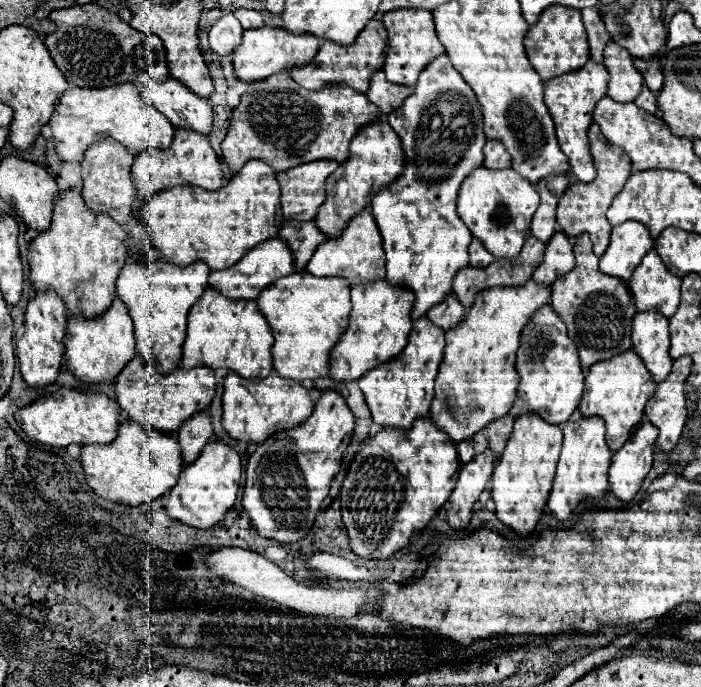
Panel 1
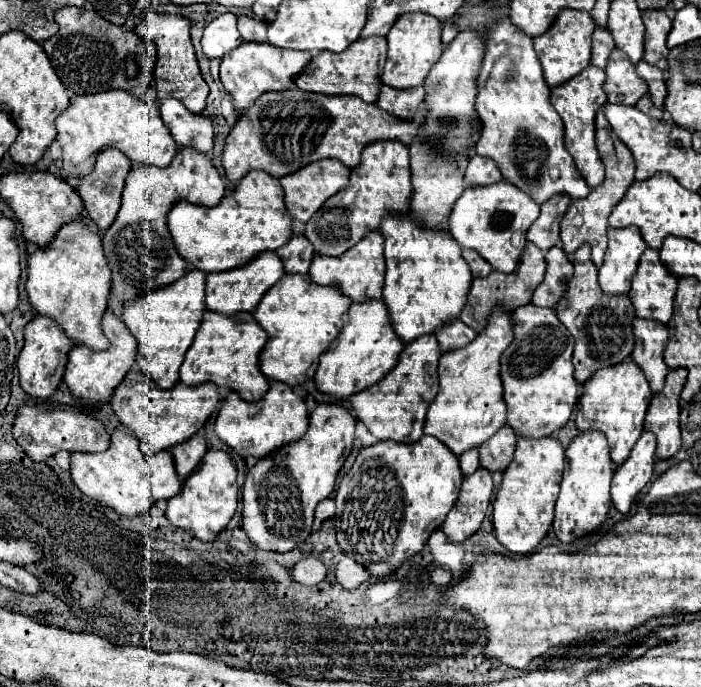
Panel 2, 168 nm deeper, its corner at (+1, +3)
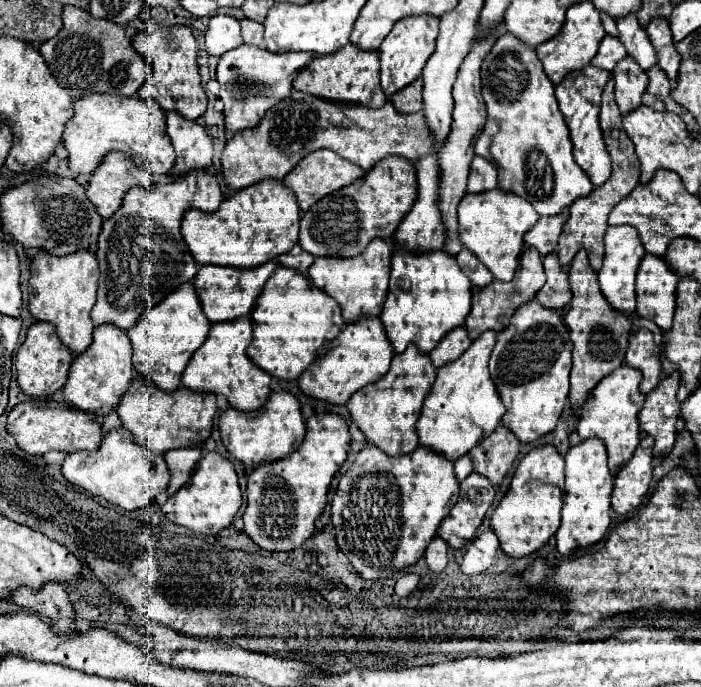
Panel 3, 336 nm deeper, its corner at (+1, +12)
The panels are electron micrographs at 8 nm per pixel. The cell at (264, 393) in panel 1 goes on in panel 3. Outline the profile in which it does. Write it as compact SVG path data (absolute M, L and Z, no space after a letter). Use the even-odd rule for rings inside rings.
M281 390L271 392L263 412L257 416L249 416L237 408L223 410L219 416L219 432L225 448L245 466L253 468L261 462L281 460L281 456L289 456L289 452L295 452L305 438L305 420L301 416L299 400L293 394Z

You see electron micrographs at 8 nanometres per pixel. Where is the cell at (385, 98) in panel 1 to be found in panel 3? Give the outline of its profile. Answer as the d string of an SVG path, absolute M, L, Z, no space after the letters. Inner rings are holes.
M417 78L409 86L401 88L399 92L391 94L389 100L397 108L397 112L409 114L409 112L419 112L421 110L421 90L423 90L423 80Z

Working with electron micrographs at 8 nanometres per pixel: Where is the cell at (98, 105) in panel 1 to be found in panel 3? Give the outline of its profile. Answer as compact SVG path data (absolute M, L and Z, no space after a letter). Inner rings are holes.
M89 94L75 100L75 114L65 124L63 144L69 152L69 168L75 174L91 174L105 152L121 150L135 164L151 174L169 174L175 164L175 150L167 136L165 112L157 102L111 94Z

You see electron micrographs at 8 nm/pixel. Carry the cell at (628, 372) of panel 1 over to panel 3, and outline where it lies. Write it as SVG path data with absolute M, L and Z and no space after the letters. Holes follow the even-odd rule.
M621 364L617 370L613 370L609 376L605 376L593 388L587 402L579 410L577 434L579 434L581 440L593 438L593 436L605 440L611 474L619 472L619 468L633 456L633 452L635 452L635 448L639 444L639 420L637 420L637 414L641 412L641 408L645 404L645 394L639 390L641 380L643 380L643 374L637 368Z

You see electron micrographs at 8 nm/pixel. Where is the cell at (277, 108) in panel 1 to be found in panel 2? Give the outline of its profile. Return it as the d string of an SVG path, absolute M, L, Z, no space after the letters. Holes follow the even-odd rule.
M299 89L265 93L239 119L223 149L223 169L233 183L239 183L253 169L261 169L279 179L327 157L339 159L347 167L357 167L361 151L367 145L377 141L401 141L403 145L411 145L417 137L415 121L393 117L375 103L365 103L349 95L329 97Z

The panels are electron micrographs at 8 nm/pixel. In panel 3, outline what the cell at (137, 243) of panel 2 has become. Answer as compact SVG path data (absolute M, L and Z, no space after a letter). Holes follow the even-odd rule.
M199 168L185 172L183 176L171 176L167 184L153 184L149 188L143 188L143 186L131 188L123 196L121 208L111 218L103 220L103 226L101 226L99 248L97 248L101 278L99 278L97 304L91 312L93 322L97 326L111 322L119 326L121 330L129 330L137 322L141 312L145 312L145 308L151 308L151 304L159 304L165 298L165 294L169 294L173 288L177 288L183 282L193 280L193 276L197 274L197 264L183 236L179 234L183 212L189 208L213 212L219 208L221 200L223 196L221 196L221 188L219 188L215 174L211 174L209 170L199 170Z

